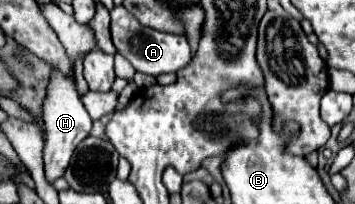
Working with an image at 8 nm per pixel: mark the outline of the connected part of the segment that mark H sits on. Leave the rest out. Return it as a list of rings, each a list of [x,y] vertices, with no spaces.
[[[51,66],[47,96],[43,100],[43,122],[45,122],[43,158],[45,158],[45,176],[49,182],[63,176],[65,166],[69,166],[73,150],[91,132],[91,118],[89,118],[89,114],[87,114],[87,110],[85,110],[85,106],[77,94],[77,88],[73,82],[75,82],[73,74],[63,74],[59,68],[55,70]]]

